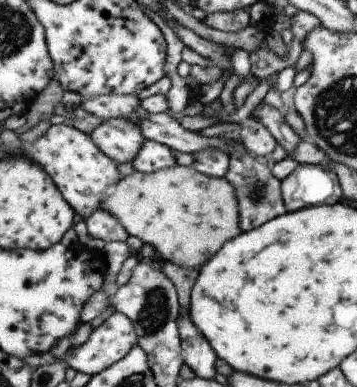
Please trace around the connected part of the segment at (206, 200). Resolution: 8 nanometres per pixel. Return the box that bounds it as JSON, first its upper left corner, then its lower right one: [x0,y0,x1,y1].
[103,166,244,270]

